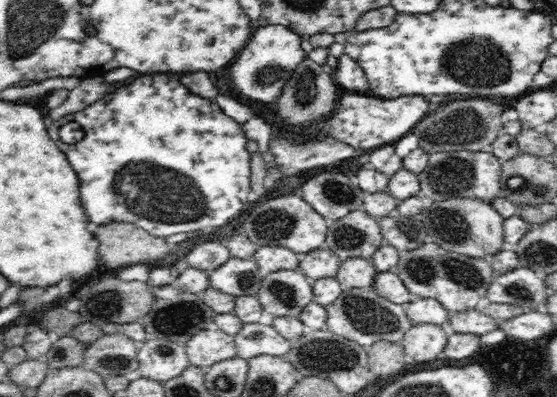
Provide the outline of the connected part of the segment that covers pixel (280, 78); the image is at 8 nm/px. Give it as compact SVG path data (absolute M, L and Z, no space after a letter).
M282 25L259 27L247 46L232 61L231 78L234 86L256 102L274 102L293 72L307 54L302 50L301 36Z

